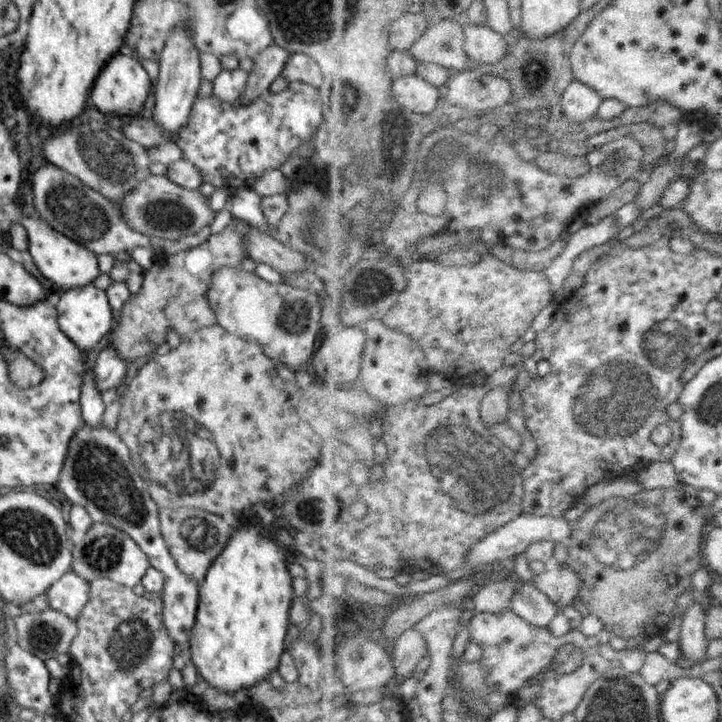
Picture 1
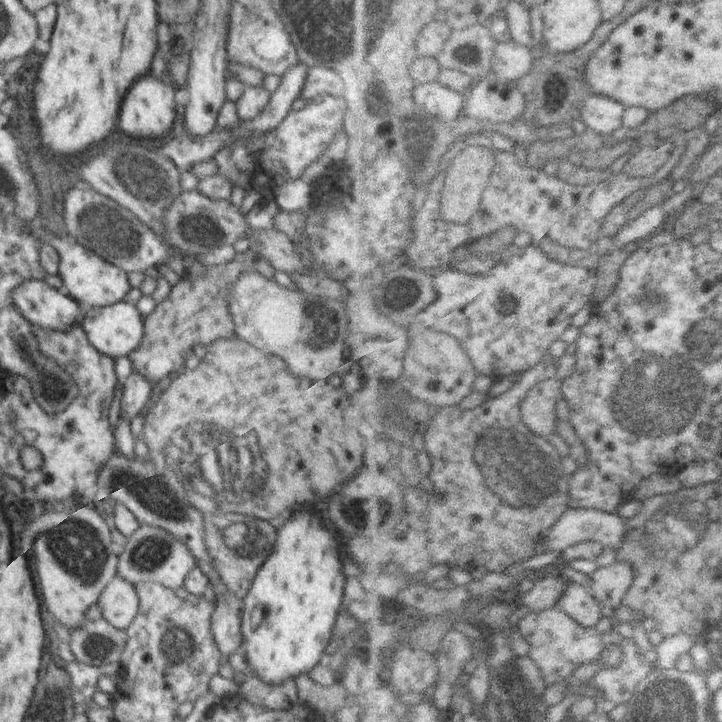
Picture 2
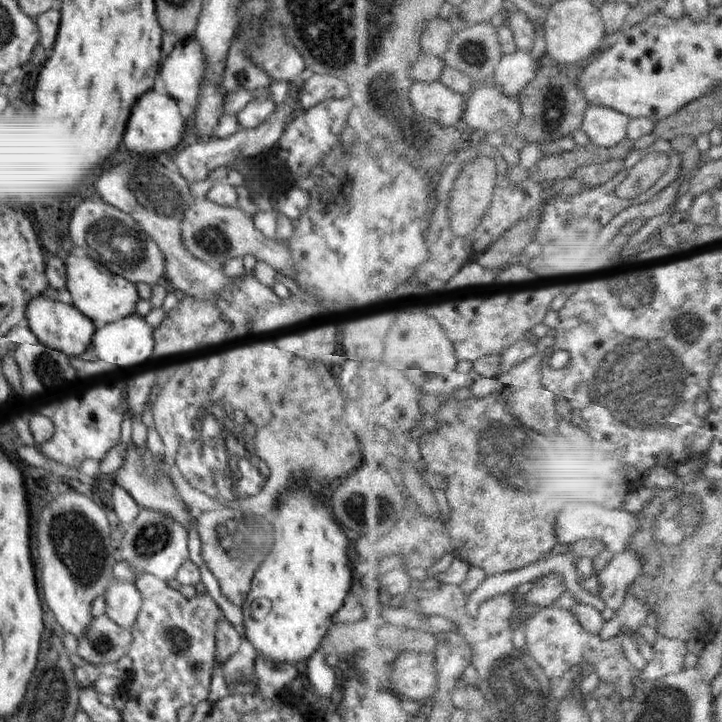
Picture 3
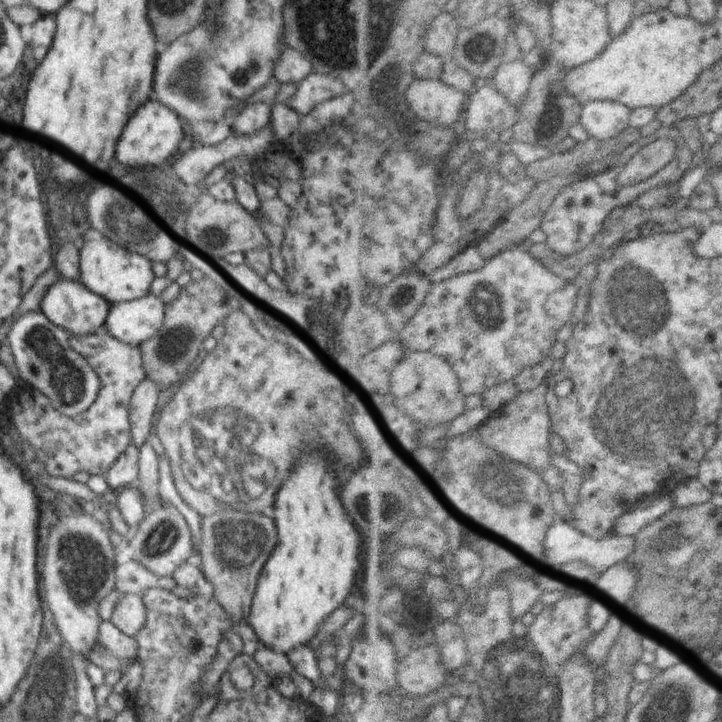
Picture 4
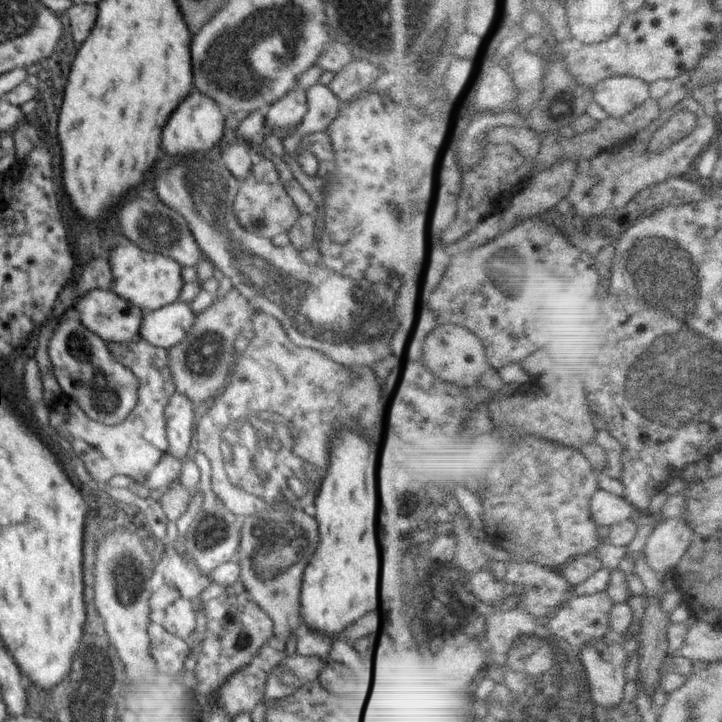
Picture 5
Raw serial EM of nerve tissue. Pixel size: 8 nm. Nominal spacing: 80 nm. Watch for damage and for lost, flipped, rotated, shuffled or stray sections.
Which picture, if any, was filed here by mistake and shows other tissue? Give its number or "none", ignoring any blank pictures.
none

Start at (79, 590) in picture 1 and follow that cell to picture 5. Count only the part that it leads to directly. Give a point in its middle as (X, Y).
(179, 619)

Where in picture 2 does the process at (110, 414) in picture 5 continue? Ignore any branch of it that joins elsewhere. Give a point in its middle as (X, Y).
(12, 339)

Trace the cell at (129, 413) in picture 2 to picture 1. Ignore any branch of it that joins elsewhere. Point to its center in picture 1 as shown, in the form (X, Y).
(110, 370)

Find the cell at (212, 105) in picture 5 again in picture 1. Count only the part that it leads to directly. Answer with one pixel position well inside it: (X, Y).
(123, 88)

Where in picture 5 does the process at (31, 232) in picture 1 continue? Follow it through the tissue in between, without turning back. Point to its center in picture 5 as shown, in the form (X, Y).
(149, 282)

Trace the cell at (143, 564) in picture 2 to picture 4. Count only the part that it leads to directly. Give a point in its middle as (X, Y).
(163, 544)

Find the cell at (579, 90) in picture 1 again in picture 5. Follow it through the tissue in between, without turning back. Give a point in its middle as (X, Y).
(620, 96)

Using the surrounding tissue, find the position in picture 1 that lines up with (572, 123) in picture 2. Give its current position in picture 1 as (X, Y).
(549, 116)

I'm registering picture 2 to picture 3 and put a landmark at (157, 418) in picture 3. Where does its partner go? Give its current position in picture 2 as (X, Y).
(148, 442)

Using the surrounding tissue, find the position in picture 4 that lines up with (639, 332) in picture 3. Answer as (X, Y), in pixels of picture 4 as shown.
(648, 356)

